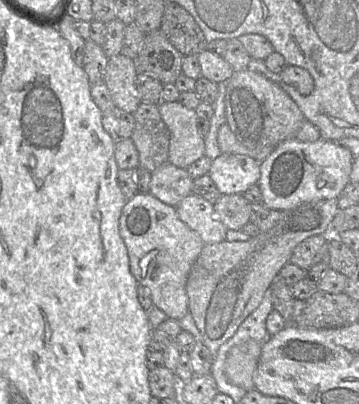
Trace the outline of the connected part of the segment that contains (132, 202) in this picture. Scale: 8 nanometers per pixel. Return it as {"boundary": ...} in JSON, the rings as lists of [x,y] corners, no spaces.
{"boundary":[[[138,192],[127,200],[119,218],[119,233],[127,249],[130,271],[139,285],[149,289],[153,306],[161,309],[168,318],[183,318],[188,313],[187,279],[205,244],[201,237],[181,221],[175,207],[163,203],[149,192]]]}

